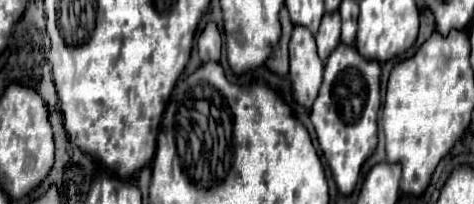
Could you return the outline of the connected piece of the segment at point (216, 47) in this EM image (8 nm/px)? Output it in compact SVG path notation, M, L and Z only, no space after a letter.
M208 21L204 31L198 37L198 53L200 53L200 61L208 63L208 61L220 61L222 55L222 33L218 29L218 25L214 21Z

